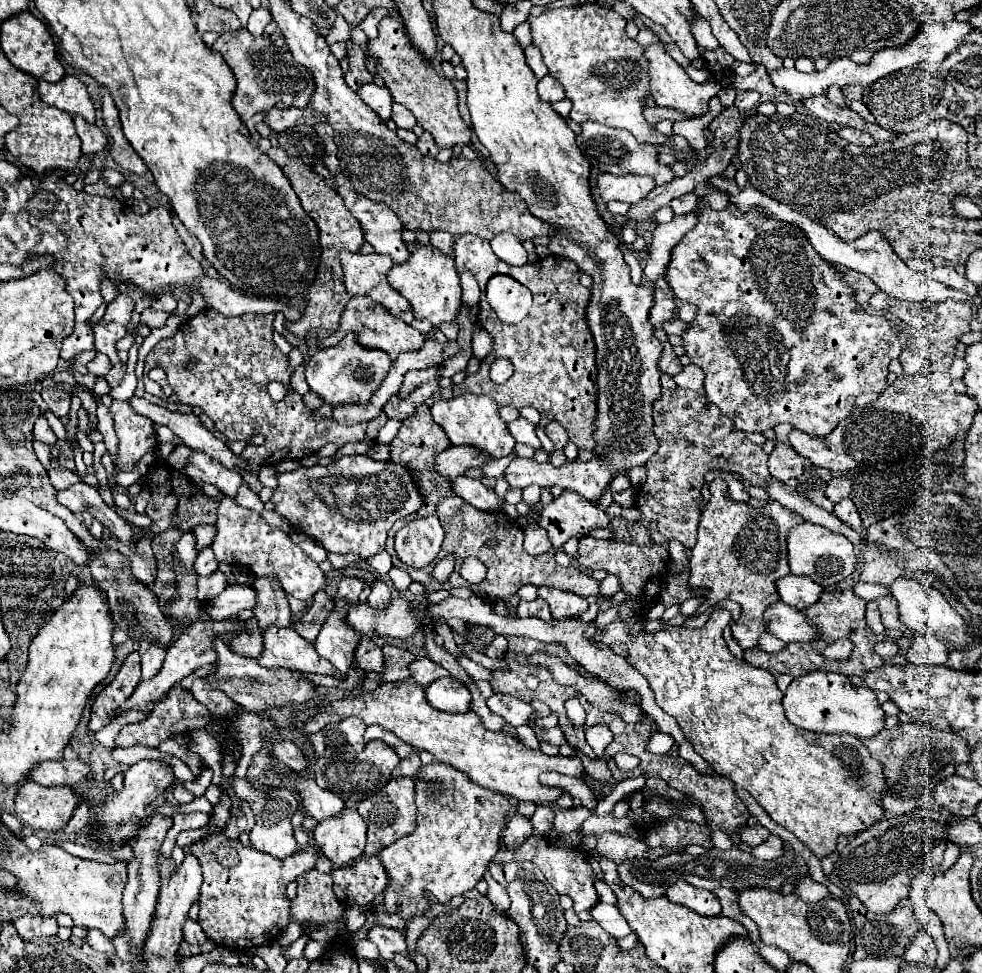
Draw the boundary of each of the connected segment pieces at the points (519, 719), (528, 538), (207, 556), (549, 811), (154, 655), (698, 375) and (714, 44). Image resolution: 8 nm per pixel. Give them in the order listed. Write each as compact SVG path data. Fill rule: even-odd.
M491 695L487 699L487 707L491 709L491 713L503 717L513 727L525 725L533 715L533 707L513 695Z
M529 527L525 529L525 551L529 555L543 555L551 549L551 543L547 541L547 533L539 527Z
M209 547L201 549L201 551L199 551L199 555L197 555L197 559L195 559L193 569L195 569L195 573L197 573L197 575L209 575L209 573L213 573L213 571L217 569L215 553L213 553Z
M539 805L537 811L533 813L531 817L531 823L533 823L533 829L537 835L545 835L553 829L553 819L555 819L555 809L549 807L549 805Z
M141 641L139 643L139 655L141 655L141 679L151 679L163 665L167 649L159 641Z
M687 365L681 373L673 375L673 381L679 385L679 387L685 387L685 389L691 389L695 393L705 393L703 389L703 371L695 365Z
M693 17L693 21L689 25L691 25L691 33L693 33L699 47L703 47L703 49L717 49L719 47L719 41L715 41L715 37L711 33L711 25L707 19Z

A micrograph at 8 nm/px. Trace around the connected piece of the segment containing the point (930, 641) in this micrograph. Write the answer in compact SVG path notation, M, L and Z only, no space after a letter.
M917 635L913 637L907 659L919 665L943 665L949 659L949 647L933 635Z

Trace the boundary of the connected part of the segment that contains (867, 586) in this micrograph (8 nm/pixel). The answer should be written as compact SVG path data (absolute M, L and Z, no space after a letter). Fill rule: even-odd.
M861 583L853 587L853 593L865 601L873 601L873 599L879 599L881 595L887 595L889 589L883 587L883 585L875 585L875 583Z

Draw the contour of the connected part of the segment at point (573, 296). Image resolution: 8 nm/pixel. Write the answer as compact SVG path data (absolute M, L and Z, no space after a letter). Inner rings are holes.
M461 235L455 239L455 265L461 273L469 269L481 289L481 313L479 323L491 333L495 347L491 355L481 361L481 369L475 375L467 375L463 383L453 385L453 395L487 395L499 407L511 405L515 409L535 407L539 413L551 413L557 423L567 429L569 439L579 449L595 449L599 443L593 439L595 417L597 417L597 361L595 361L595 341L587 325L587 305L591 299L591 289L581 285L579 269L573 261L549 255L537 263L527 263L519 269L503 263L491 249L491 245L475 235ZM507 273L521 281L533 293L533 311L517 325L507 325L489 313L489 303L485 299L485 285L493 275ZM497 359L509 359L515 367L511 379L503 385L489 381L489 369Z

